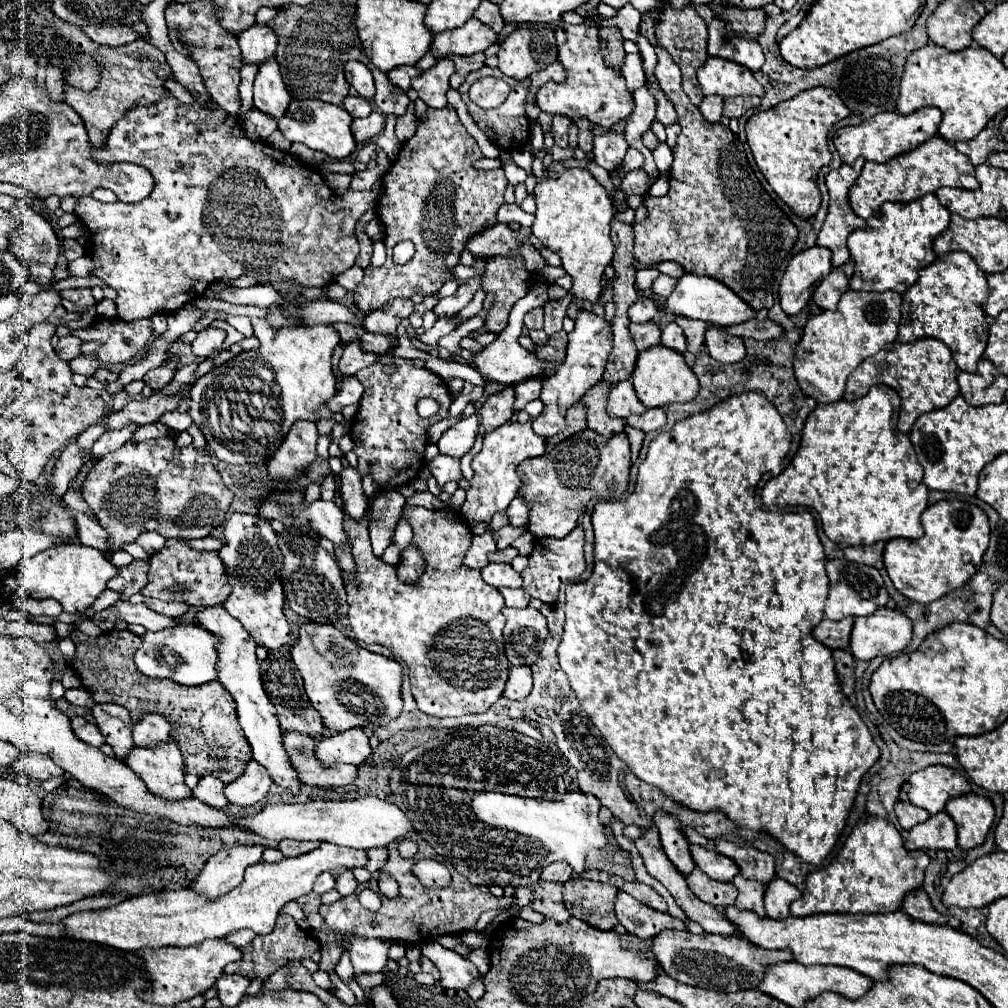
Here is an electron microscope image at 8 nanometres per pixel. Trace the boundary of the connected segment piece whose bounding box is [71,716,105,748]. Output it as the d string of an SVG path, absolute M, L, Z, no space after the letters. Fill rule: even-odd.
M73 718L71 720L71 724L73 724L73 732L75 732L75 736L79 738L79 740L83 740L83 742L87 742L87 744L91 744L91 746L103 746L105 744L105 740L103 740L103 734L99 732L99 728L97 726L93 726L93 724L89 724L85 718Z

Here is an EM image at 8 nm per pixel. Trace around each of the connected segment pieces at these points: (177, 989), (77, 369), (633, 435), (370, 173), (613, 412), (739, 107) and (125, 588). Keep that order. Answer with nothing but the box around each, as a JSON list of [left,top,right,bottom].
[[135,940,241,1006],[69,356,101,376],[624,424,645,464],[350,166,383,190],[607,380,647,418],[723,96,761,118],[107,560,147,600]]

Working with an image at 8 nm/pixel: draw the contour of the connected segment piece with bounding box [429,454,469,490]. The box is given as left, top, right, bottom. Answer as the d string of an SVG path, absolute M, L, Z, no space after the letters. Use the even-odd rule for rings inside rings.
M437 454L437 456L429 462L429 470L431 470L431 474L433 474L433 478L437 480L439 486L445 486L447 482L455 480L455 482L459 482L461 488L469 490L469 482L463 478L461 468L459 468L459 458Z

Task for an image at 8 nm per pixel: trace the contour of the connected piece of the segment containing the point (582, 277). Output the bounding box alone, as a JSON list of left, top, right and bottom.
[531,162,615,302]

